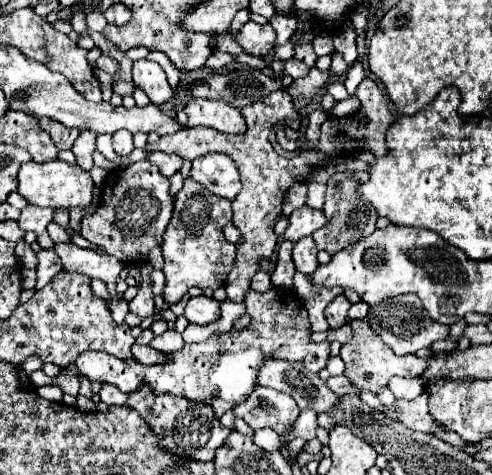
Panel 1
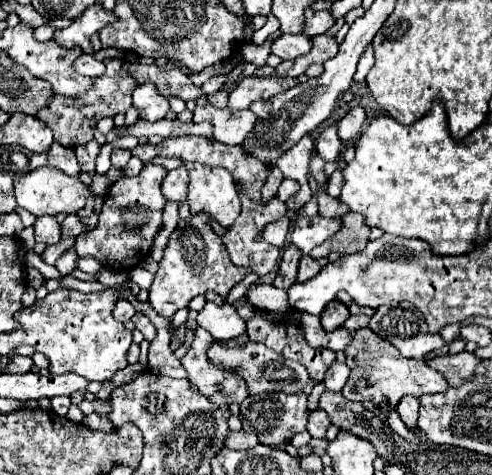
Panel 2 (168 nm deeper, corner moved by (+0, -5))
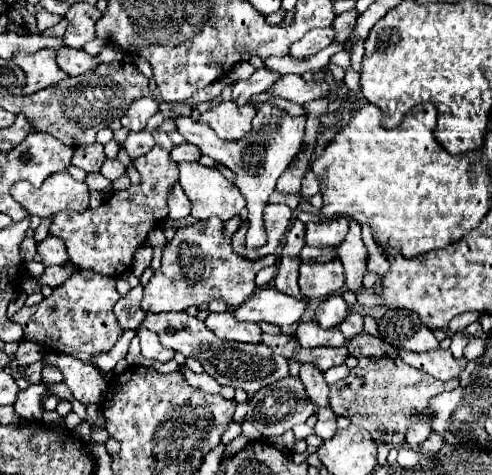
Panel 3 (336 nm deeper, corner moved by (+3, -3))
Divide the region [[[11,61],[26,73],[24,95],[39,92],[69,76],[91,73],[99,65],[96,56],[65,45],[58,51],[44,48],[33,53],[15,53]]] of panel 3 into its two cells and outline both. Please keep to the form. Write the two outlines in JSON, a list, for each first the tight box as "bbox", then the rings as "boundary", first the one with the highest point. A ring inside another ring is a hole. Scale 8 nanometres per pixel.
[{"bbox":[56,46,98,77],"boundary":[[[69,46],[60,47],[57,51],[56,63],[67,77],[81,76],[91,73],[98,66],[98,58],[82,49]]]},{"bbox":[11,48,67,95],"boundary":[[[48,48],[33,53],[12,55],[11,61],[26,73],[27,83],[23,90],[24,95],[34,94],[66,79],[67,75],[58,67],[56,58],[56,49]]]}]

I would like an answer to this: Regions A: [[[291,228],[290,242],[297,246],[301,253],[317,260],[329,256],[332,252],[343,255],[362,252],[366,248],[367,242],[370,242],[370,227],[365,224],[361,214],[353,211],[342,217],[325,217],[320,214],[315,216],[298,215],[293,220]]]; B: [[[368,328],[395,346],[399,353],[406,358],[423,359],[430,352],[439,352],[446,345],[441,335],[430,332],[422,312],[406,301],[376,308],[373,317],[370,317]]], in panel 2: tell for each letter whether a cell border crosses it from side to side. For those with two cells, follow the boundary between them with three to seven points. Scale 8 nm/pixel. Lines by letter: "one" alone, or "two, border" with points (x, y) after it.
A: two, border (342, 217), (341, 227), (317, 245), (308, 255)
B: one

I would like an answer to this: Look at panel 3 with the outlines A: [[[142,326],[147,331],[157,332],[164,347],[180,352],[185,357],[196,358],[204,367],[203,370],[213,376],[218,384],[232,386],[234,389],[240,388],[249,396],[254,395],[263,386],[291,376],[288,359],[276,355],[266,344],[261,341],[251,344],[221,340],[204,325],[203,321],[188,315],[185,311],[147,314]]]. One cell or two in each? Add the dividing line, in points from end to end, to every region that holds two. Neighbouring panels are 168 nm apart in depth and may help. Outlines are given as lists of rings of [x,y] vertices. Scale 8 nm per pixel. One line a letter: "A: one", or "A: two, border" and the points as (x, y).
A: one

